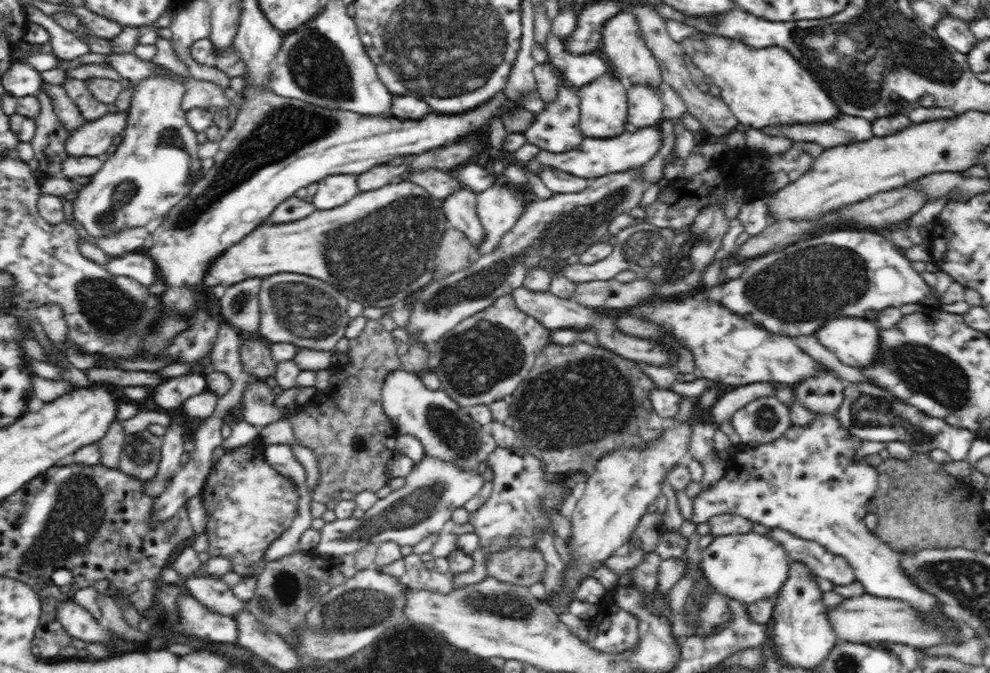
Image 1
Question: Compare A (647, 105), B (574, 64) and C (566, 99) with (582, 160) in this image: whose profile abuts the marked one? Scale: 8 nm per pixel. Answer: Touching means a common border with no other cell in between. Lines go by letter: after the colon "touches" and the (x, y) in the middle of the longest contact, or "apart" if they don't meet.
A: touches (641, 128)
B: apart
C: touches (563, 151)

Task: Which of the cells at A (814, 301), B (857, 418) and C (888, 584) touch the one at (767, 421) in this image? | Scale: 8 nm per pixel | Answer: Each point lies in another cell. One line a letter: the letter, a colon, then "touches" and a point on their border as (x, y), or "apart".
A: apart
B: apart
C: touches (768, 441)

